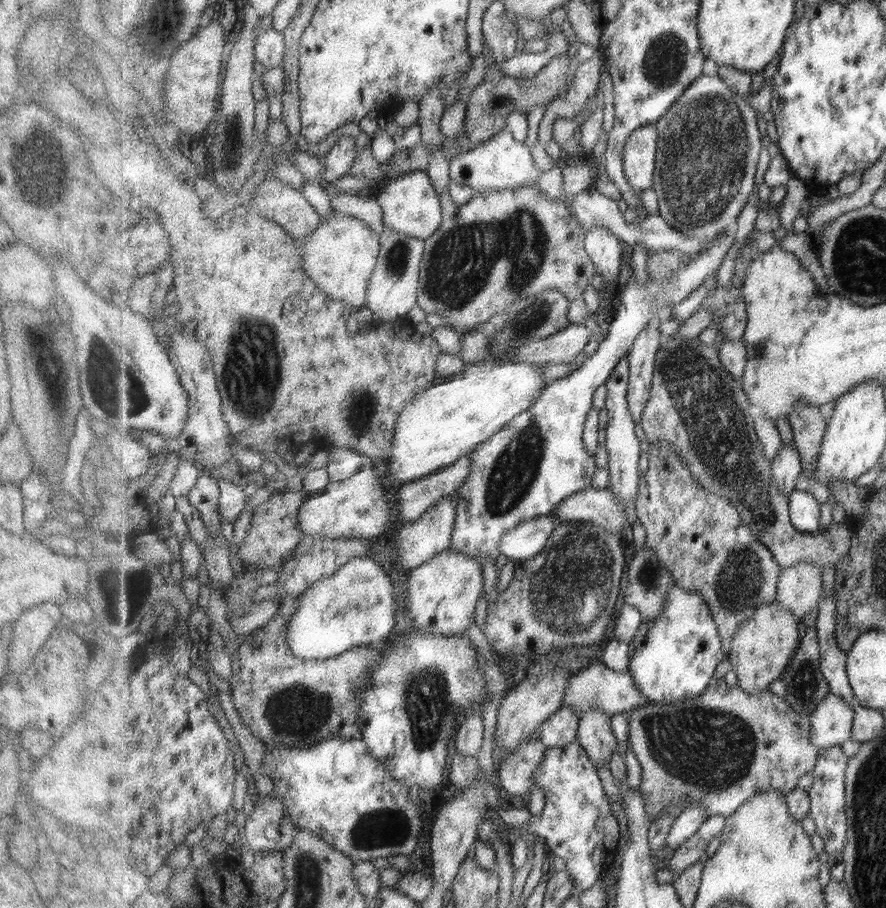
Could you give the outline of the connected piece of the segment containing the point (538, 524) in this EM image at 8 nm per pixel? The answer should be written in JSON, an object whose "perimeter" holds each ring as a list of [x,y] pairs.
{"perimeter":[[[554,514],[541,516],[530,521],[522,522],[511,531],[501,546],[502,554],[511,561],[528,561],[545,550],[549,538],[553,536],[560,522]]]}

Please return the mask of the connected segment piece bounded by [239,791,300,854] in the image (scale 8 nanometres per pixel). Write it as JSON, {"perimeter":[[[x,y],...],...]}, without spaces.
{"perimeter":[[[276,794],[261,798],[245,822],[244,835],[239,842],[255,854],[265,850],[283,851],[289,848],[298,829],[289,818],[282,800]]]}

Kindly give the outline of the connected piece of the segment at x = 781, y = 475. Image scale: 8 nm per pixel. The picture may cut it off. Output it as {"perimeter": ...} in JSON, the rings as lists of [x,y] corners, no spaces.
{"perimeter":[[[795,442],[782,443],[772,464],[777,484],[784,494],[790,496],[797,486],[797,478],[803,474],[802,456]]]}

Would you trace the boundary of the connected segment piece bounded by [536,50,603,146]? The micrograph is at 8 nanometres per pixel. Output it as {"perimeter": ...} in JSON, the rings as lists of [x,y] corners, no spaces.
{"perimeter":[[[599,50],[591,60],[582,59],[581,66],[576,71],[572,89],[565,95],[557,97],[546,106],[539,121],[536,139],[542,146],[553,137],[553,124],[559,118],[573,119],[597,94],[597,84],[602,76]]]}

